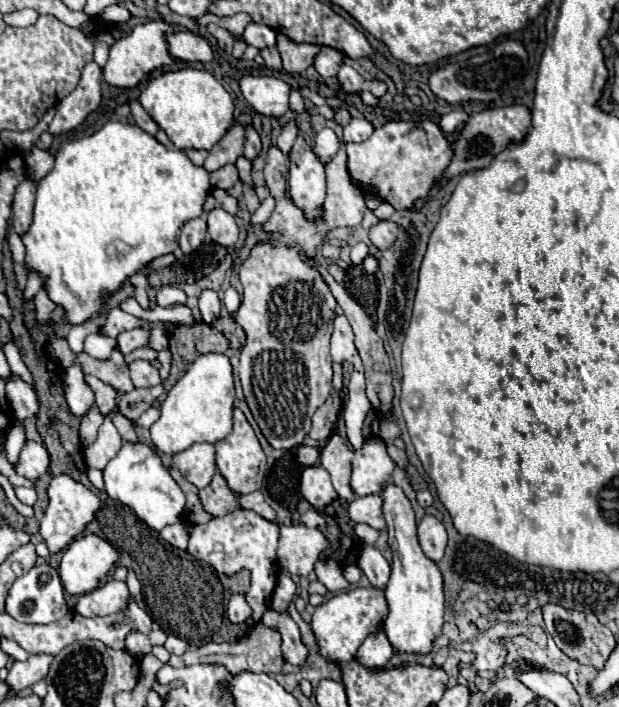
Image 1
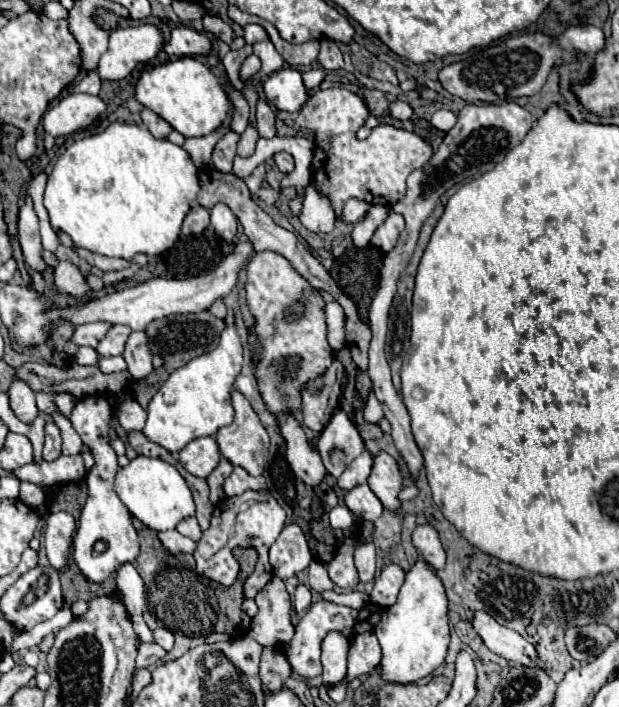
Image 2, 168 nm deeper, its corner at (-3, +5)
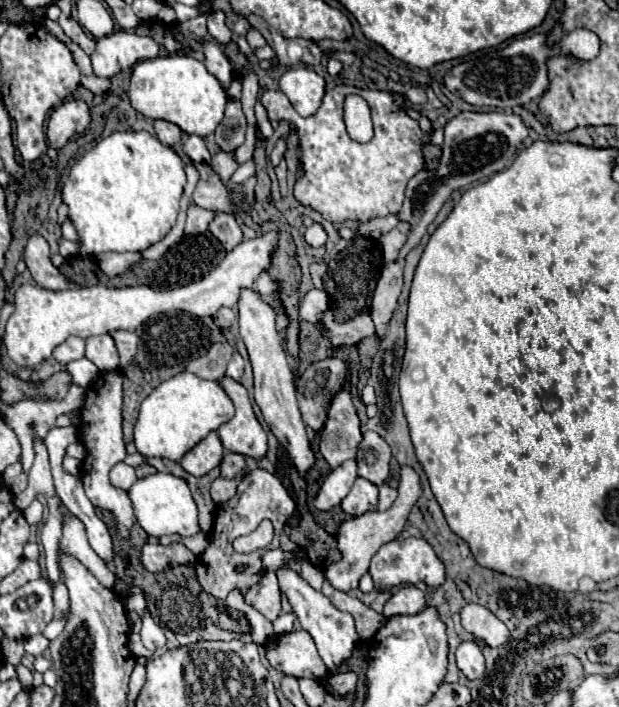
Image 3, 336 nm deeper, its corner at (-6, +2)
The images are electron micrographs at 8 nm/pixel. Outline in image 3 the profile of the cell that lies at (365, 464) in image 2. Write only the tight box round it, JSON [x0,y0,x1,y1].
[315,461,357,511]

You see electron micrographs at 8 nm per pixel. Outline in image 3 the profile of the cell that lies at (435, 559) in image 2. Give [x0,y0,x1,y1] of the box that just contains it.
[369,537,445,591]

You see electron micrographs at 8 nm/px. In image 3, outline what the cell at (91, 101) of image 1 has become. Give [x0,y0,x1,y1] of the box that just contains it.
[47,99,91,149]

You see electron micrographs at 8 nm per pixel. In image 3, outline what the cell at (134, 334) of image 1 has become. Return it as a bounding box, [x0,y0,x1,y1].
[85,335,119,371]

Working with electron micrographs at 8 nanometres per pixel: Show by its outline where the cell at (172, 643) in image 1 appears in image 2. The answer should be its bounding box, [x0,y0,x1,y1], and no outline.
[152,628,174,650]

